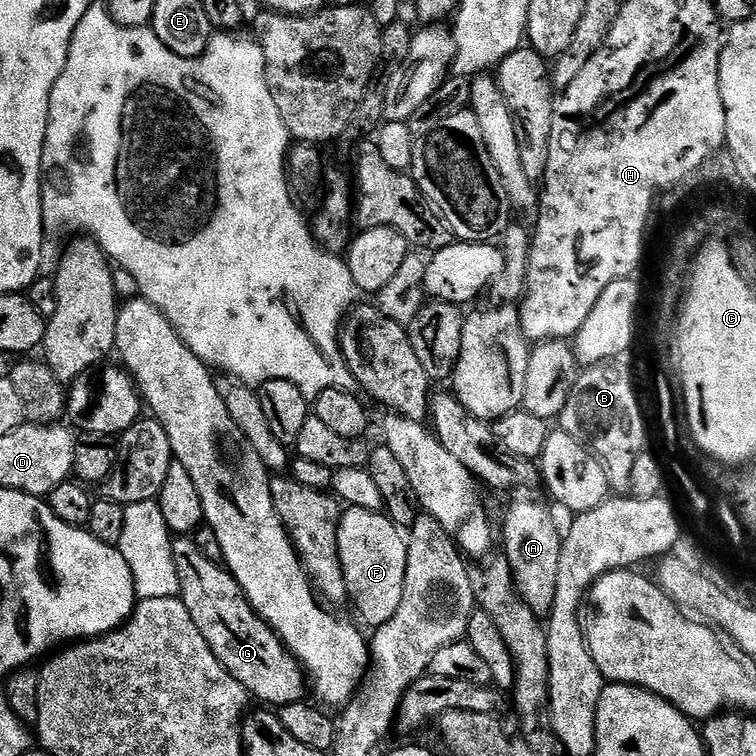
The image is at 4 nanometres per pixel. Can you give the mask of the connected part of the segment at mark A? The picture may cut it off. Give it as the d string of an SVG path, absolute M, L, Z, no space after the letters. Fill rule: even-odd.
M520 494L520 497L508 508L508 518L504 522L503 553L510 562L510 568L516 578L516 589L520 596L534 610L538 617L547 617L554 606L554 594L558 590L558 558L562 558L562 528L556 525L552 512L540 500L531 500L531 495Z

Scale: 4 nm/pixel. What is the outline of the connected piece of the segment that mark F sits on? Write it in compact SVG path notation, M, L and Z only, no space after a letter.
M348 508L336 526L336 545L350 604L360 611L369 629L381 628L398 614L398 602L402 602L408 545L401 529L383 511Z

